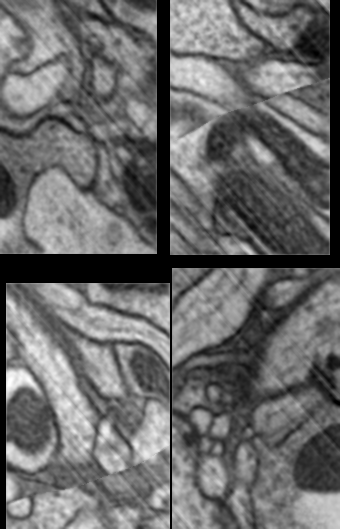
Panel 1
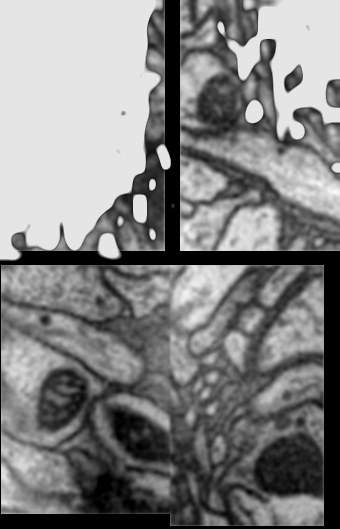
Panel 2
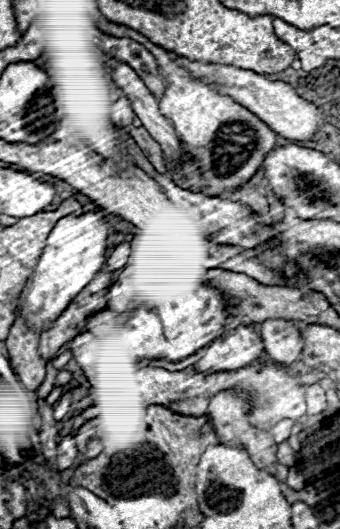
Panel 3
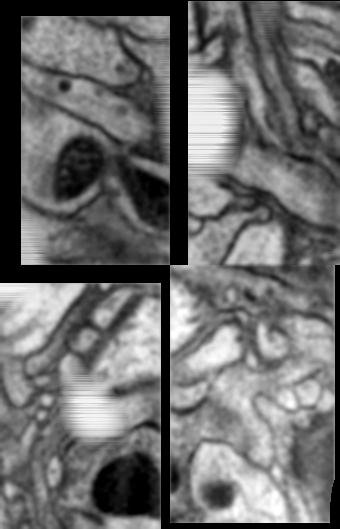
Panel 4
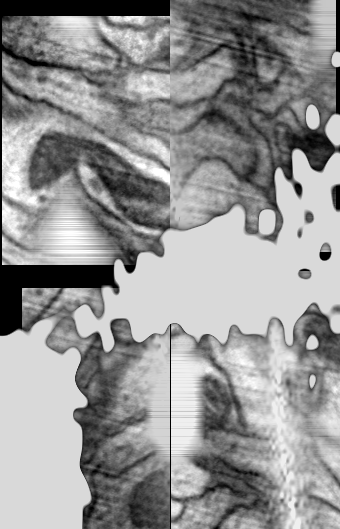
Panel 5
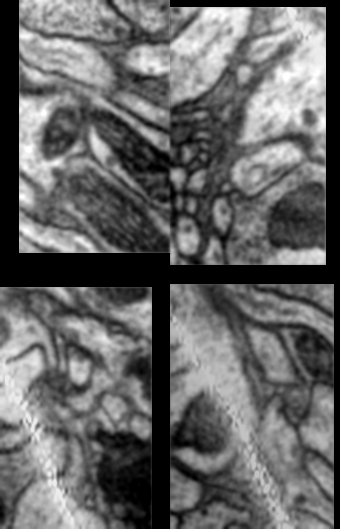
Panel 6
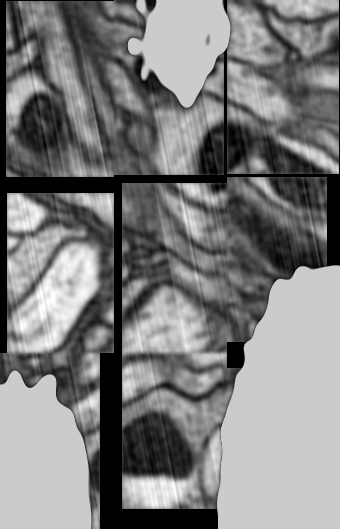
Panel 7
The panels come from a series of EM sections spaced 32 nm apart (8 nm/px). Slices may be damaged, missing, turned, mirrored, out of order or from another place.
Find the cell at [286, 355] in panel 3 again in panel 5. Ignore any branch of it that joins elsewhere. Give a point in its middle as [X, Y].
[269, 66]

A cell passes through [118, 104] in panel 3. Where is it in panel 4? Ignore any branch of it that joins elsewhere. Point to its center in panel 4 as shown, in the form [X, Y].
[310, 123]

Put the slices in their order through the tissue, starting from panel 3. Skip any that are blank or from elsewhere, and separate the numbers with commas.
3, 2, 4, 7, 5, 6, 1

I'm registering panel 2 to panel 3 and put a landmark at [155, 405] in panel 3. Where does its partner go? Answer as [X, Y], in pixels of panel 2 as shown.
[308, 401]

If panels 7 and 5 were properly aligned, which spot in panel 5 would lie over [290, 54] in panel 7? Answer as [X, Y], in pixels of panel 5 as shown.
[121, 62]

